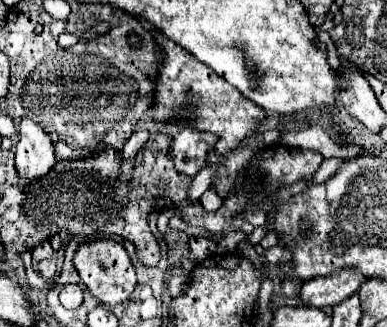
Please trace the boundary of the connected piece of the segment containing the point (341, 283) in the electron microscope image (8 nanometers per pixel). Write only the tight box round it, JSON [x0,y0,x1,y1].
[298,271,364,309]

